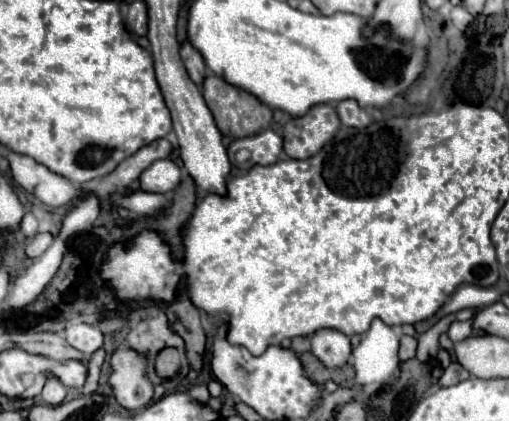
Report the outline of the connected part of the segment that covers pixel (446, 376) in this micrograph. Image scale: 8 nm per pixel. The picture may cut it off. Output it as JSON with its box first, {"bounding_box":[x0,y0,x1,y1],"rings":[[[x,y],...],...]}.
{"bounding_box":[439,363,471,385],"rings":[[[451,363],[447,369],[445,369],[445,373],[443,373],[443,377],[439,379],[439,385],[455,385],[455,383],[461,383],[461,381],[465,381],[465,379],[469,379],[471,375],[469,375],[469,371],[465,371],[459,363]]]}

